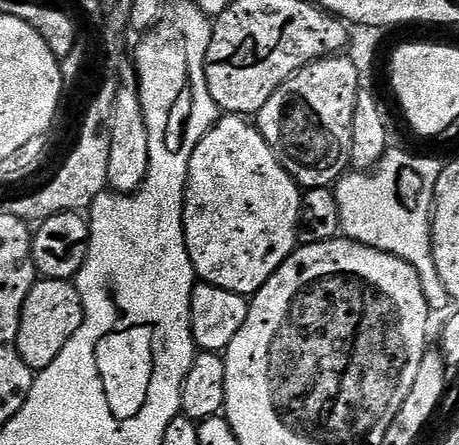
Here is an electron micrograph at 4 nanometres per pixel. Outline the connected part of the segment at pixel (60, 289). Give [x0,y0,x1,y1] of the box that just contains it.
[17,279,85,371]

